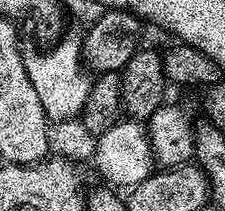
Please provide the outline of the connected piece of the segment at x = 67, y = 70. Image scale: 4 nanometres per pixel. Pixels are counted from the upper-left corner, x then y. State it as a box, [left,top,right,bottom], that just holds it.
[23,35,93,123]

